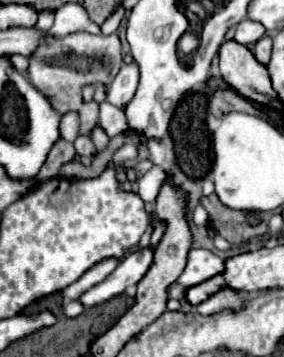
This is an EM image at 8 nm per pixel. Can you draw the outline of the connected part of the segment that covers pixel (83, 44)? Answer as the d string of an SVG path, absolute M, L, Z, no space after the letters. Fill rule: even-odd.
M74 32L68 36L52 36L36 46L32 56L28 56L28 80L54 104L60 114L78 112L80 116L80 136L90 136L90 112L88 102L82 98L82 88L86 84L108 84L112 76L122 66L122 48L116 34L94 36L88 32Z

